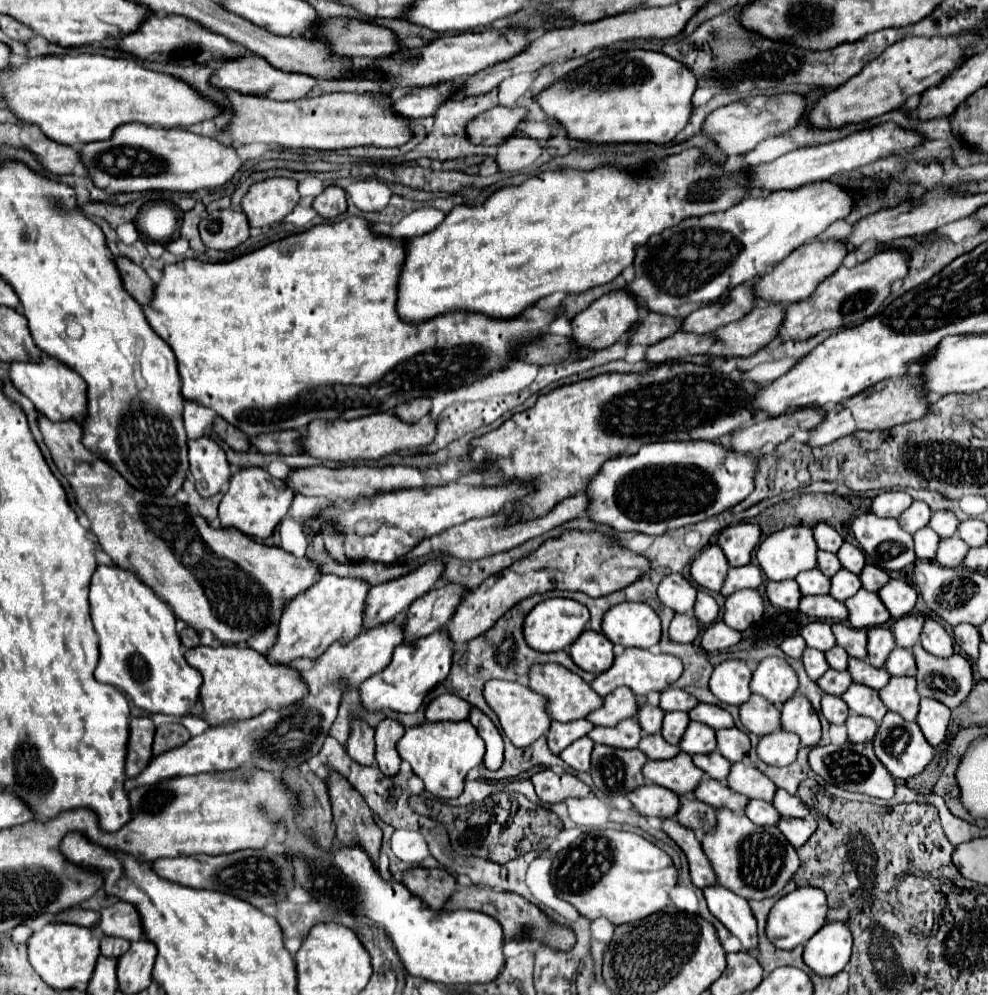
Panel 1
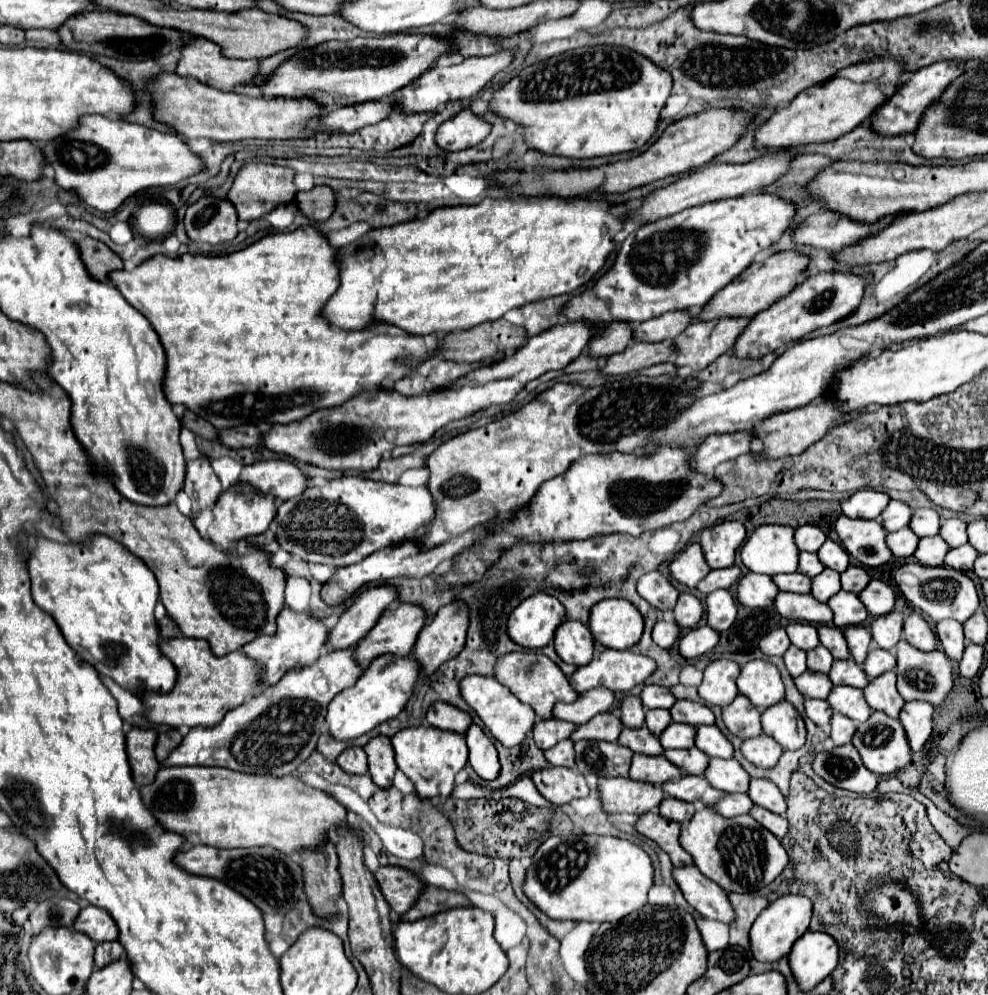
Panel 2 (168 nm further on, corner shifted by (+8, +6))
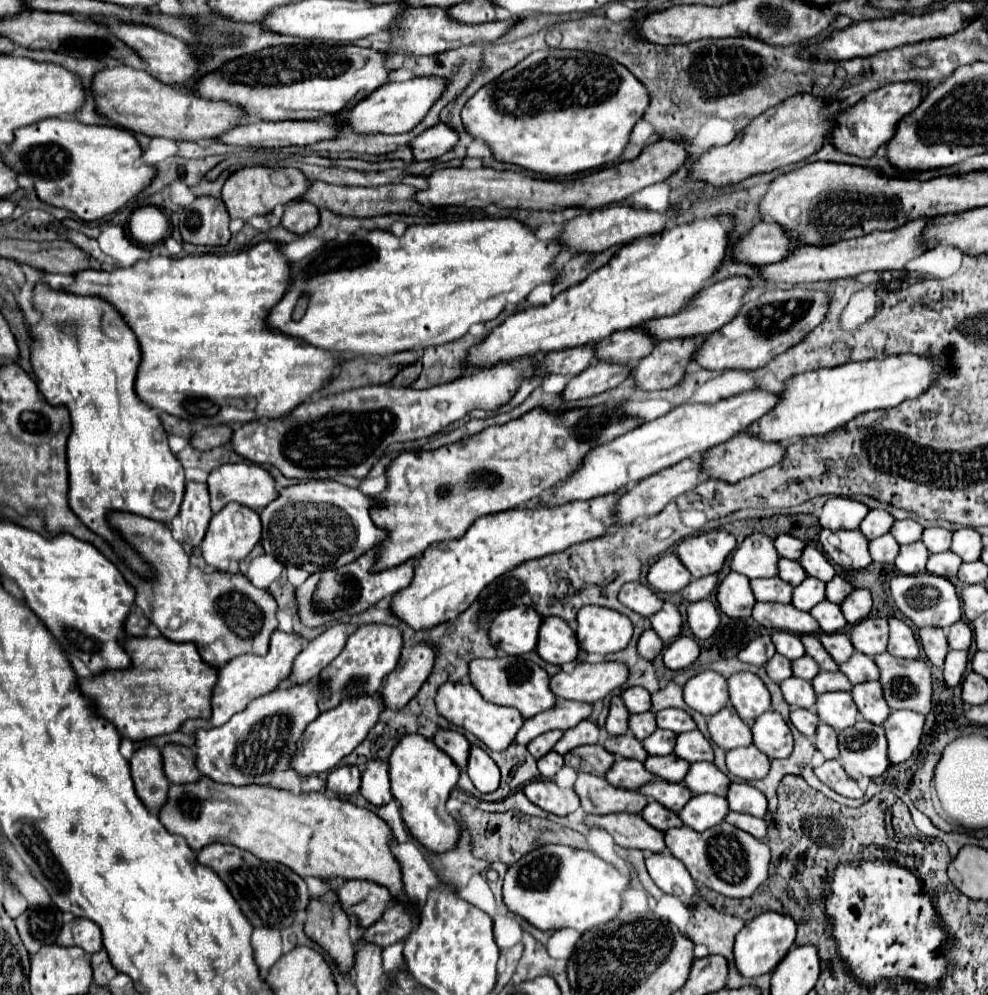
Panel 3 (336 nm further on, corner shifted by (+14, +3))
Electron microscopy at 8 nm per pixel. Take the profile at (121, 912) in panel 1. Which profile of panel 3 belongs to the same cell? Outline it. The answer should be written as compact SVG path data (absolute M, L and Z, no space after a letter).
M72 919L62 927L56 943L62 947L76 945L92 955L102 949L102 933L98 931L98 927L94 927L94 923L86 919Z

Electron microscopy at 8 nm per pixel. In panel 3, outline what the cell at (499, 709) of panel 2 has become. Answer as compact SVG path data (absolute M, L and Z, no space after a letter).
M450 681L444 683L442 687L438 687L434 703L436 703L438 715L446 717L452 725L462 727L464 731L476 735L490 751L506 749L514 741L518 729L524 723L522 715L518 715L518 709L484 701L482 697L478 697L478 693L474 691L474 687L470 683L466 683L466 685L464 683L450 683Z

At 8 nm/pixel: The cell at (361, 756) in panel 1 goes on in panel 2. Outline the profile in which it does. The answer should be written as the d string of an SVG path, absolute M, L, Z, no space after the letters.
M350 746L338 756L338 766L350 774L366 774L366 752L360 746Z

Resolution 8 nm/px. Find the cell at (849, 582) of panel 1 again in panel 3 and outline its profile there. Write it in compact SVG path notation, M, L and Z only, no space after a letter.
M806 579L802 585L798 585L792 591L792 605L800 611L810 611L814 605L824 601L824 583L818 583L818 579Z

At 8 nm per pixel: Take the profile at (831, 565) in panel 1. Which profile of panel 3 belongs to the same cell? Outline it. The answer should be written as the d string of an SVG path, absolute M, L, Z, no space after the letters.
M778 559L778 577L780 577L784 583L796 587L796 585L800 585L800 583L806 579L806 573L802 571L802 567L800 567L798 561Z

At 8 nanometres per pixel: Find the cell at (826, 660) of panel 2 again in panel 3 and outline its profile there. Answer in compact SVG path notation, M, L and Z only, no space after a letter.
M808 655L792 661L792 675L794 677L800 677L800 679L806 679L806 681L812 681L818 673L818 665L814 663L814 659L810 659Z

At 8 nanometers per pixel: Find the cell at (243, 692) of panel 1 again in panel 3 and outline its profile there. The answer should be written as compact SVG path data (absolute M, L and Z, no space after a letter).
M122 637L122 647L130 655L132 665L122 671L102 671L94 677L78 677L80 693L86 695L90 701L94 699L94 711L98 717L114 723L118 733L130 741L144 741L156 735L174 733L180 729L180 725L186 719L198 719L198 717L210 717L210 691L216 683L216 669L206 667L202 663L196 647L192 643L174 643L166 637Z

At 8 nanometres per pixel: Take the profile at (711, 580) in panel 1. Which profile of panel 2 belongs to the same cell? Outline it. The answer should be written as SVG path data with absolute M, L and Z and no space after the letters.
M698 542L686 546L670 564L672 578L688 588L696 588L696 584L702 578L706 578L708 572L710 572L710 568L708 568L708 562L704 558L702 546Z

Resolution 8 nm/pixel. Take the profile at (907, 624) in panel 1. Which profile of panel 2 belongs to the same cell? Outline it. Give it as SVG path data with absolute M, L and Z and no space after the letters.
M900 612L884 614L872 622L872 638L884 650L892 650L898 644L898 640L902 638L902 630L904 630L904 614Z

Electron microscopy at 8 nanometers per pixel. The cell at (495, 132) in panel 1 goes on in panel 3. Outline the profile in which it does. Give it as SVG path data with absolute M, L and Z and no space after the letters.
M438 123L438 125L430 127L428 131L420 133L410 143L412 153L414 153L414 161L438 159L442 153L450 151L450 147L454 147L456 141L458 141L458 137L454 135L454 131L450 131L450 127L446 127L444 123Z

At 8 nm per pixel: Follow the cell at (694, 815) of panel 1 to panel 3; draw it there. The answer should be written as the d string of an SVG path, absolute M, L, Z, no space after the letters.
M650 801L642 809L642 819L658 831L666 831L670 827L682 827L682 821L678 819L678 815L672 811L666 811L658 801Z

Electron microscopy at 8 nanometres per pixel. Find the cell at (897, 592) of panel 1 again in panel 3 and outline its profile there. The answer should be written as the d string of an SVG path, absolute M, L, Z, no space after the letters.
M852 591L840 605L842 615L848 623L858 623L862 619L866 619L870 615L872 609L872 599L870 595L866 595L866 591Z

